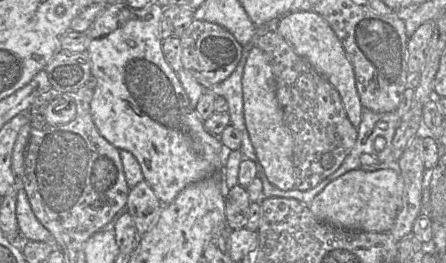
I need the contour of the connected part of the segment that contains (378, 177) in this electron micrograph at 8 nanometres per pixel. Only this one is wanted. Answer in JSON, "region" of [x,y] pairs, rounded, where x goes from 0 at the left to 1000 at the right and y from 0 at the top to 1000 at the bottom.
{"region":[[[886,635],[845,650],[785,646],[738,696],[700,764],[695,798],[720,844],[783,878],[870,886],[901,787],[904,684]]]}

